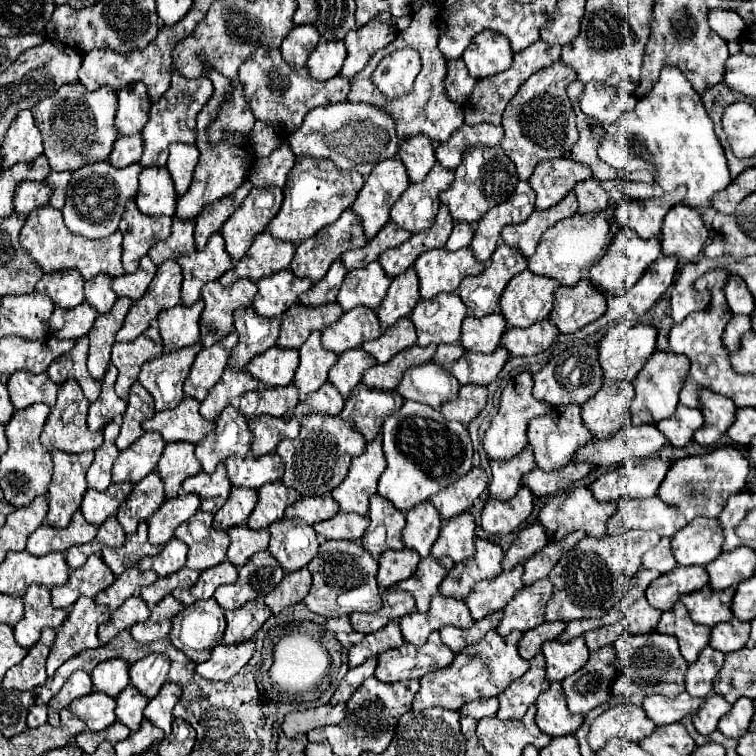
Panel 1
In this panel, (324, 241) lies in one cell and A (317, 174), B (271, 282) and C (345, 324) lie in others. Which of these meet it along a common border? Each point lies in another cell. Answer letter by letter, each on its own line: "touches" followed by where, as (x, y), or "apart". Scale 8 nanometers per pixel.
A: touches (323, 226)
B: touches (299, 276)
C: apart

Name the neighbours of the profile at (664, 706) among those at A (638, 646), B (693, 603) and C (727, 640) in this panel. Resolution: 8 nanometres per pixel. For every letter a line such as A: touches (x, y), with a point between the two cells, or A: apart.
A: touches (664, 695)
B: apart
C: apart

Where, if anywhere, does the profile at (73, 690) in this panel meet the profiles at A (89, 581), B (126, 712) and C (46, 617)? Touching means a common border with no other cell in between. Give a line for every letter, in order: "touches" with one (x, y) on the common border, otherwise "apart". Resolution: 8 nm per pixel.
A: apart
B: apart
C: apart

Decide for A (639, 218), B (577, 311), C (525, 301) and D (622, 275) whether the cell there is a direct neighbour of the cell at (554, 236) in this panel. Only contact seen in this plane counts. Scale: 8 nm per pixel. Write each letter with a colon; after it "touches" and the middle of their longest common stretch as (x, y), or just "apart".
A: touches (615, 220)
B: touches (575, 284)
C: touches (543, 276)
D: touches (604, 255)

